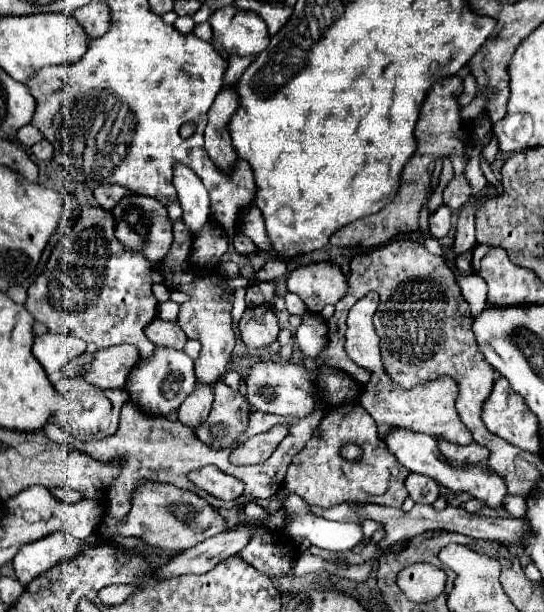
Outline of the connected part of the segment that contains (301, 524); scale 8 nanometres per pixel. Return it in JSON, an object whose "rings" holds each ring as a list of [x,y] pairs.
{"rings":[[[297,494],[285,496],[281,508],[287,514],[285,532],[293,538],[307,538],[311,544],[333,552],[351,550],[363,540],[361,528],[355,522],[331,522],[315,516]]]}

